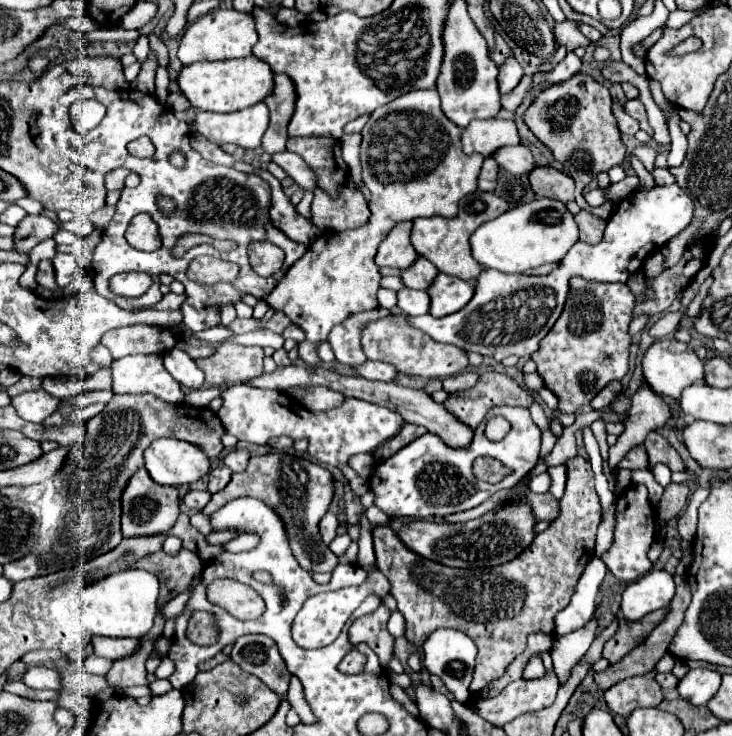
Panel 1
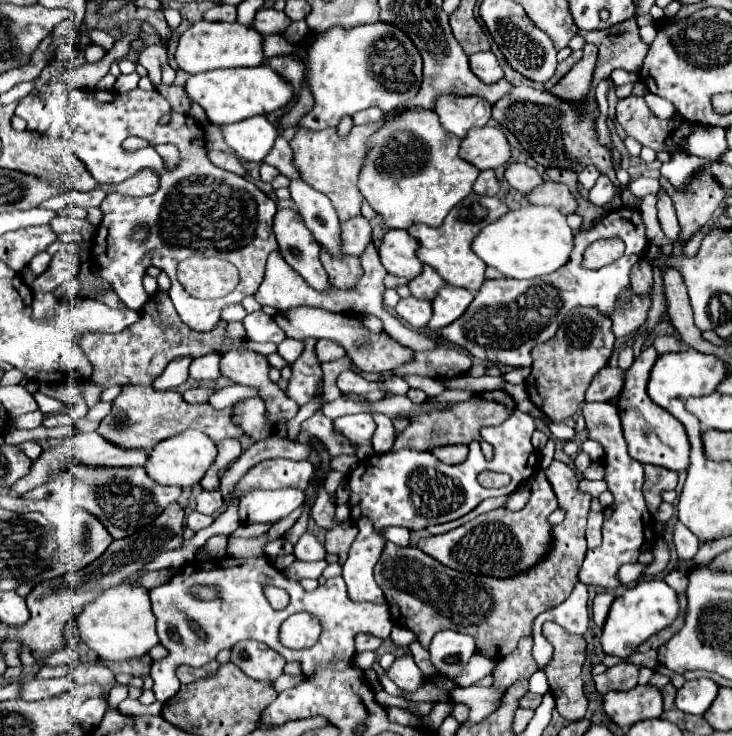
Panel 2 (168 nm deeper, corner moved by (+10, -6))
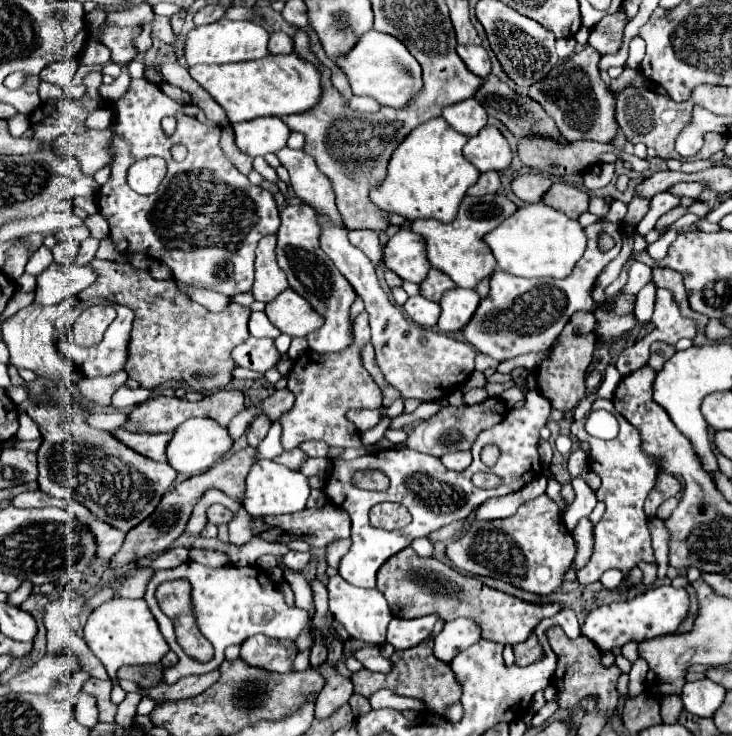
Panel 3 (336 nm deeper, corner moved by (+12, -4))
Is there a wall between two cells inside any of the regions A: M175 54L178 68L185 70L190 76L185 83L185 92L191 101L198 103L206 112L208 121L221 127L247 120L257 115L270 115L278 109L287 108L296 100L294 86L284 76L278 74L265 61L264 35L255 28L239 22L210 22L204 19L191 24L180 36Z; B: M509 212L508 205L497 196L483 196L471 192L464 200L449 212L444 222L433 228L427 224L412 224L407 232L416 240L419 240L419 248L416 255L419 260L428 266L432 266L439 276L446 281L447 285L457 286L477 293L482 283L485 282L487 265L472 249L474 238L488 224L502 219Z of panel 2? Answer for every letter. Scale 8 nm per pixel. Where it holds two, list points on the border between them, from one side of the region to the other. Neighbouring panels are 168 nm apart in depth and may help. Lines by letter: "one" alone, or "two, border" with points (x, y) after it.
A: two, border (265, 62), (255, 66), (210, 69), (192, 75)
B: one

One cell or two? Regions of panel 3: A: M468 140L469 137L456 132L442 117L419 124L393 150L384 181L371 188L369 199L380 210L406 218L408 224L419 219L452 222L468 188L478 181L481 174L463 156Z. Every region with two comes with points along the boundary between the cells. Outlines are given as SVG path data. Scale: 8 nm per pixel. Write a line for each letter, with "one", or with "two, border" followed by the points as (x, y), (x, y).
A: one

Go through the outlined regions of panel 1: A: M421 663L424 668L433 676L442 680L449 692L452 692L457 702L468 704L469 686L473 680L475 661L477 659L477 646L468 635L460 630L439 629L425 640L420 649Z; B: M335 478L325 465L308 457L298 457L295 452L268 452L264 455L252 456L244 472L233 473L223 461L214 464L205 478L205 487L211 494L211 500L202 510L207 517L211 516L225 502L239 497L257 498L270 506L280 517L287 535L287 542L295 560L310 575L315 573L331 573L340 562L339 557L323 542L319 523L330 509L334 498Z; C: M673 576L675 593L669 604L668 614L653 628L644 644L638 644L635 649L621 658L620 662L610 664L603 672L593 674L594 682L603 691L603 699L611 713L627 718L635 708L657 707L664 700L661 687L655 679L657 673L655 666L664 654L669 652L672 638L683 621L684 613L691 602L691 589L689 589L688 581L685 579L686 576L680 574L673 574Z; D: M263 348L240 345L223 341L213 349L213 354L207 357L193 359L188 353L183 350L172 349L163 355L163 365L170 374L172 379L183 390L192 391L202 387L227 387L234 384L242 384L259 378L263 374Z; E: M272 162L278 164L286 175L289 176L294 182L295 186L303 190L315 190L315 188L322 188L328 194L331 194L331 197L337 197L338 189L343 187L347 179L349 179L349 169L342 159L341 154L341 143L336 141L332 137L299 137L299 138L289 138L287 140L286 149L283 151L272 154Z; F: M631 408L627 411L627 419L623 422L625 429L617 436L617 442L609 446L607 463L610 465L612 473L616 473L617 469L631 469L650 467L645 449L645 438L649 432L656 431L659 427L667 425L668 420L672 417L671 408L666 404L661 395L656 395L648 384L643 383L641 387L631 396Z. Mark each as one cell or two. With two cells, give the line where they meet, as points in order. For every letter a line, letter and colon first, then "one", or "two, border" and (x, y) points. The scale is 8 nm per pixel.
A: one
B: two, border (232, 472), (227, 484), (211, 494)
C: two, border (654, 670), (650, 669), (638, 675), (625, 677), (603, 691)
D: two, border (195, 359), (194, 363), (202, 372), (206, 385)
E: two, border (286, 149), (294, 151), (303, 159), (314, 174), (317, 186)
F: two, border (642, 444), (639, 443), (633, 446), (618, 462), (618, 468)

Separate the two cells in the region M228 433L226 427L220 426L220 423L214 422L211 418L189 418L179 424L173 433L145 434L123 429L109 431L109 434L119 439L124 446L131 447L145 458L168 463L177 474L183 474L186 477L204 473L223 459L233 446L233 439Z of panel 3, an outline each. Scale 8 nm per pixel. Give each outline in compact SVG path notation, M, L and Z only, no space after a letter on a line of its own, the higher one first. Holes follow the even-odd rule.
M189 418L179 424L173 431L172 439L168 441L165 454L167 463L177 474L186 477L204 473L221 461L232 448L233 439L226 427L214 422L211 418Z
M112 429L109 434L113 435L115 439L119 439L119 442L123 443L124 446L131 447L138 454L144 455L145 458L167 463L165 450L173 433L145 434Z

